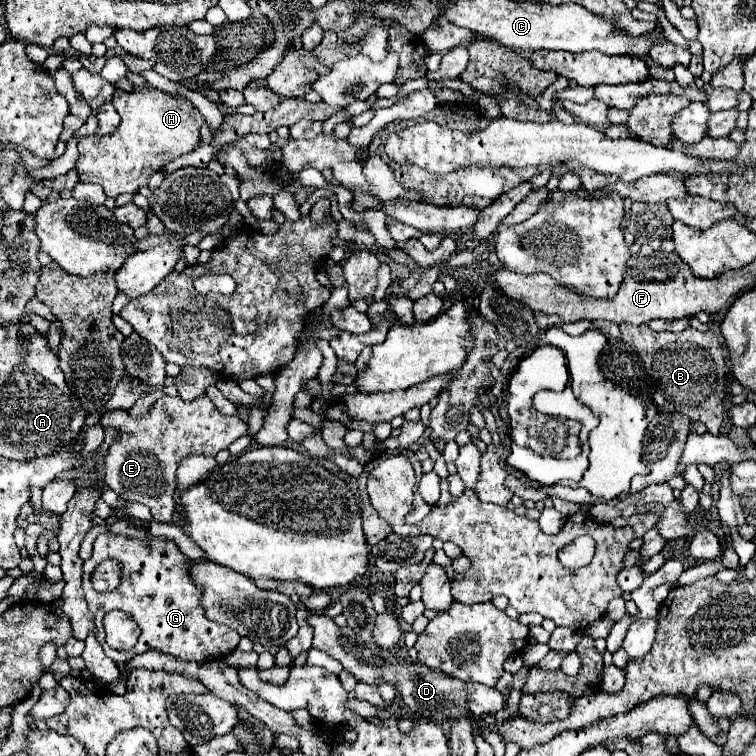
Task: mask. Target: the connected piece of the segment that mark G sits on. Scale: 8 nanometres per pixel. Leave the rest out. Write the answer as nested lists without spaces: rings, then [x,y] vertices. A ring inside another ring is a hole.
[[[109,532],[107,534],[99,534],[97,540],[95,540],[95,544],[93,544],[93,556],[85,560],[85,564],[83,564],[83,590],[85,590],[85,600],[89,604],[89,610],[91,610],[93,618],[95,618],[95,634],[97,634],[97,640],[103,644],[105,654],[111,660],[115,660],[117,664],[129,662],[135,654],[117,652],[117,650],[109,648],[103,642],[103,616],[109,610],[121,610],[121,612],[129,614],[139,624],[139,628],[141,628],[141,640],[137,642],[137,654],[147,652],[147,650],[159,650],[159,652],[165,652],[165,654],[173,654],[173,656],[177,656],[181,660],[201,662],[201,660],[225,658],[239,644],[239,634],[235,630],[231,630],[231,628],[227,628],[223,624],[215,624],[215,622],[211,622],[211,620],[205,618],[205,610],[199,604],[201,590],[193,584],[193,580],[189,576],[189,560],[179,552],[179,548],[175,546],[173,540],[153,538],[151,544],[143,544],[141,540],[127,538],[127,536],[123,535],[109,534]],[[105,558],[117,558],[121,562],[121,572],[123,574],[129,574],[129,592],[105,592],[103,594],[103,592],[95,592],[93,590],[93,586],[91,586],[91,572]]]

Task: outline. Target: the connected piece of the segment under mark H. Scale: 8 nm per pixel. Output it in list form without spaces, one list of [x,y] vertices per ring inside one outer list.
[[[145,84],[133,92],[115,92],[113,106],[121,116],[119,128],[103,137],[95,134],[79,138],[77,158],[79,180],[101,184],[109,198],[117,198],[125,192],[139,192],[139,188],[147,186],[157,168],[181,154],[195,150],[199,144],[199,128],[203,126],[205,118],[185,98],[169,96]]]

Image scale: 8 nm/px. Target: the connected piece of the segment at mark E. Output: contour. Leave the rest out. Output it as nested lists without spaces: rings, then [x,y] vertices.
[[[165,394],[141,418],[133,418],[127,410],[109,410],[99,424],[117,432],[117,438],[105,456],[105,486],[127,502],[149,506],[153,520],[165,524],[173,520],[175,512],[175,472],[181,458],[189,454],[215,456],[219,450],[229,448],[239,436],[247,434],[247,424],[241,422],[239,416],[219,414],[207,396],[185,402],[179,396],[171,398]]]

